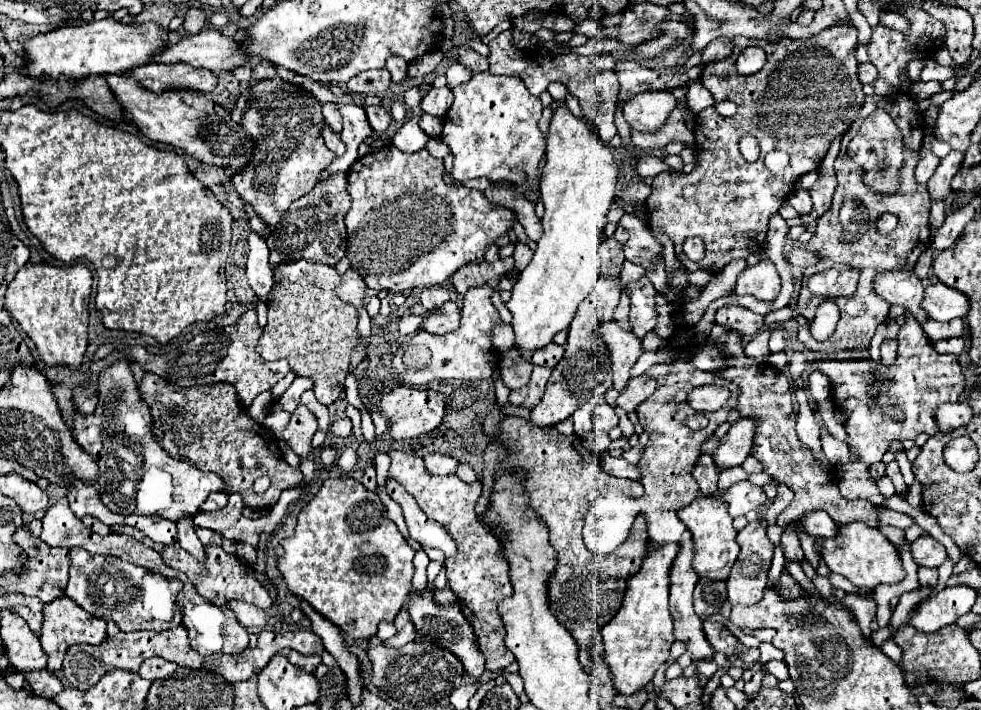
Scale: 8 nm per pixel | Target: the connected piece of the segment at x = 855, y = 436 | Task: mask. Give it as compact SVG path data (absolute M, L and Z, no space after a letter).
M907 313L907 323L899 331L899 349L893 365L883 365L873 359L849 359L849 361L813 361L813 369L825 373L831 379L831 395L835 407L845 415L845 431L849 435L847 445L851 455L857 455L857 461L865 465L879 463L883 455L905 439L915 439L919 433L935 435L939 425L935 421L935 409L943 403L957 403L965 391L965 377L961 373L959 361L955 355L941 355L933 349L931 341L923 333L921 325Z

